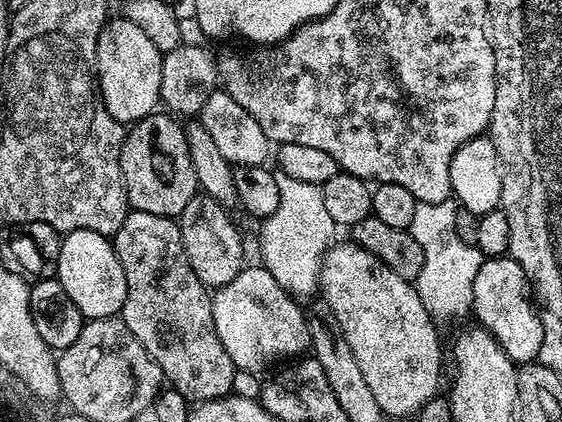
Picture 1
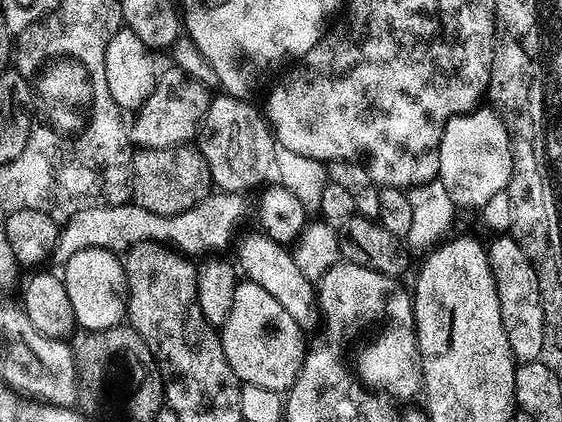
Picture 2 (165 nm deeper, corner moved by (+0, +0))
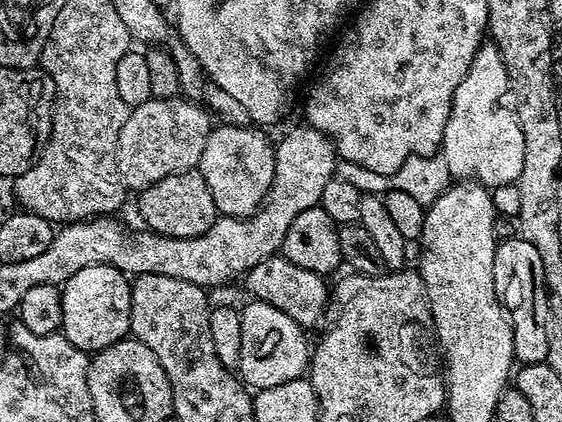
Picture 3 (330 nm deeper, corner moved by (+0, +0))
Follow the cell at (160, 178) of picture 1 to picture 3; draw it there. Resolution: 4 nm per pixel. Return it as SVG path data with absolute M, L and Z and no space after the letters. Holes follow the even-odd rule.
M198 170L172 172L154 182L149 188L139 189L140 216L153 232L170 238L190 238L201 236L218 219L216 203L206 186L206 178Z

